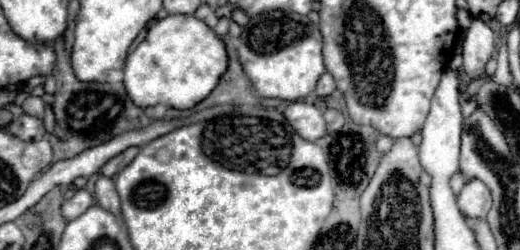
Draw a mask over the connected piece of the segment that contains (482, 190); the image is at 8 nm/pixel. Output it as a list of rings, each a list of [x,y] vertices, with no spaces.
[[[471,180],[469,184],[465,184],[461,194],[457,196],[457,204],[459,204],[459,210],[463,212],[463,216],[485,218],[493,204],[491,190],[481,180]]]

